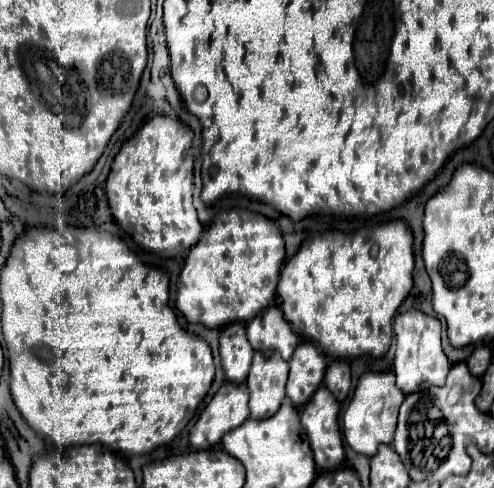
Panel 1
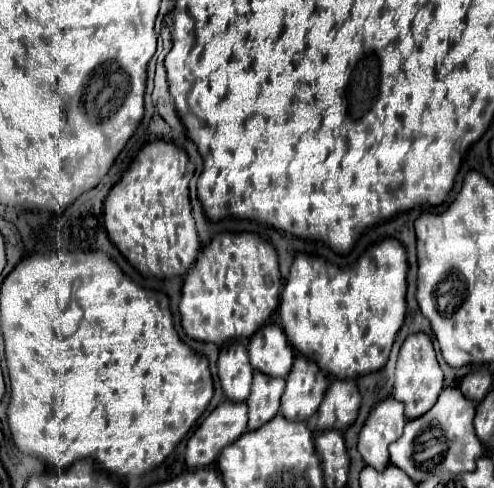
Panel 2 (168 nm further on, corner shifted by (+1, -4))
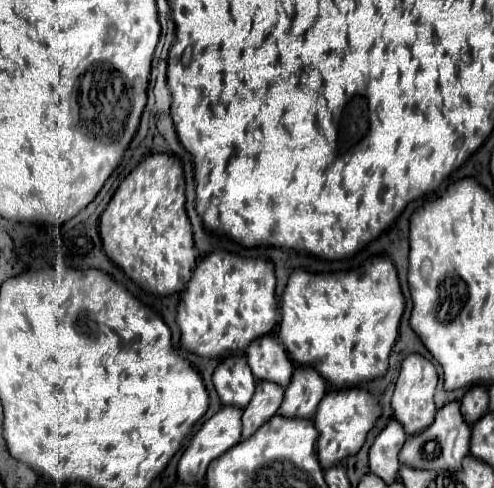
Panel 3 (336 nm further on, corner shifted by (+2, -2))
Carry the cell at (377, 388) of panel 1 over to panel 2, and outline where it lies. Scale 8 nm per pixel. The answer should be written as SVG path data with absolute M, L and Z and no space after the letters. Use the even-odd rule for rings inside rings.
M387 396L379 400L369 416L365 418L361 430L359 430L359 440L357 440L357 450L363 456L365 464L383 470L389 464L389 444L395 442L405 426L407 418L403 414L403 404L395 402L393 396Z

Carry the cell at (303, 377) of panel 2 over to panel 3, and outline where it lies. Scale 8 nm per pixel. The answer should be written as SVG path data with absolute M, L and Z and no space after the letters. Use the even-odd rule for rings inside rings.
M298 366L284 392L284 402L278 410L284 418L314 418L318 402L326 394L324 378L310 366Z

